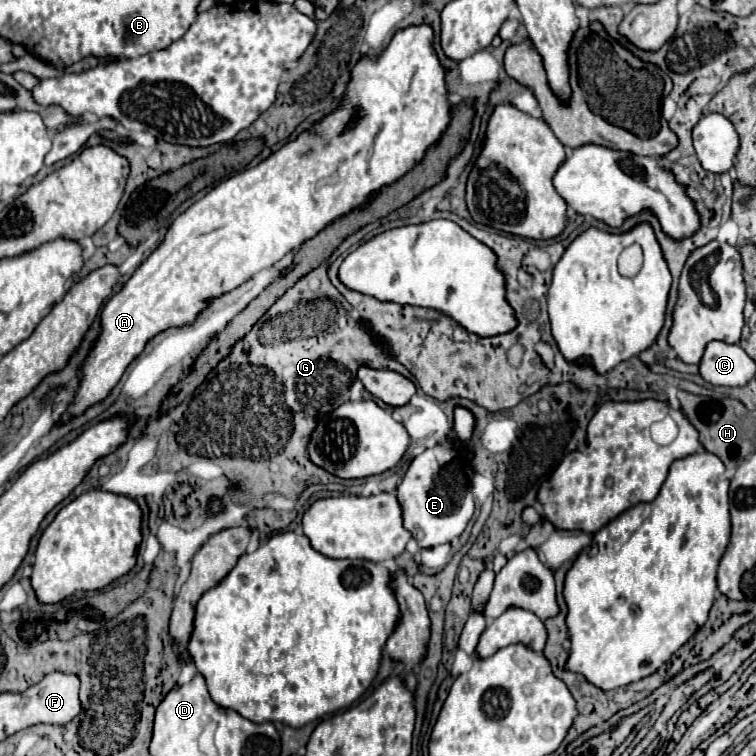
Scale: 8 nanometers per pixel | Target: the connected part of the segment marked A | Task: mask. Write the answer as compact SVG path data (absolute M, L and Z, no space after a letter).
M429 24L407 26L395 32L387 48L377 58L363 54L357 60L351 68L345 94L333 112L315 122L309 130L301 132L295 140L283 144L261 164L245 168L243 172L223 180L177 216L161 246L135 270L121 292L105 304L101 312L103 332L81 368L81 386L61 420L81 414L85 408L103 400L119 382L133 358L141 354L147 340L157 332L193 322L209 298L221 296L255 276L259 270L273 266L293 248L299 248L305 240L321 232L327 224L359 208L373 192L393 184L399 176L405 176L415 164L419 164L425 152L441 140L451 122L451 102L445 86L445 74L447 70L441 66L433 48L433 28Z

